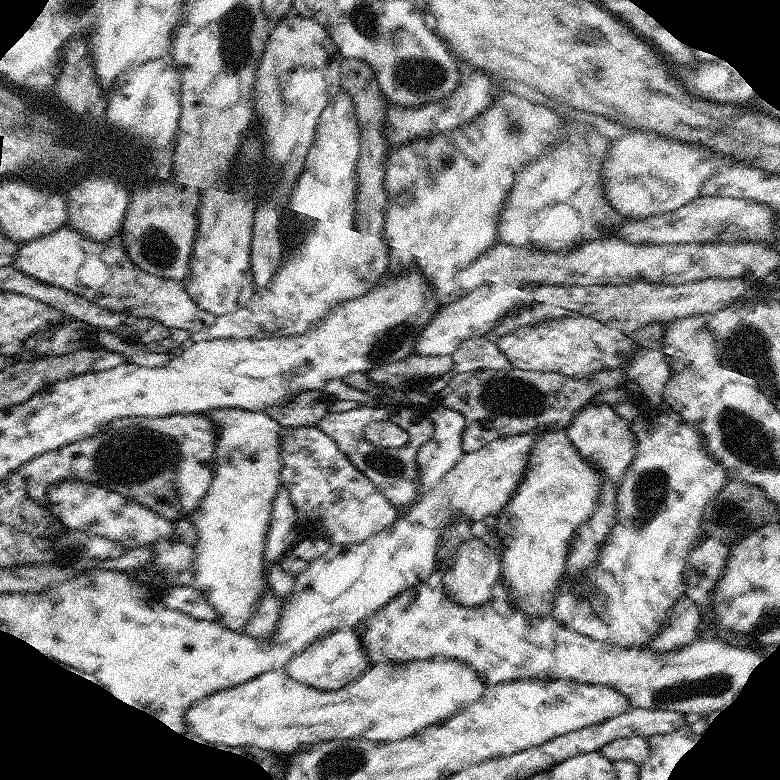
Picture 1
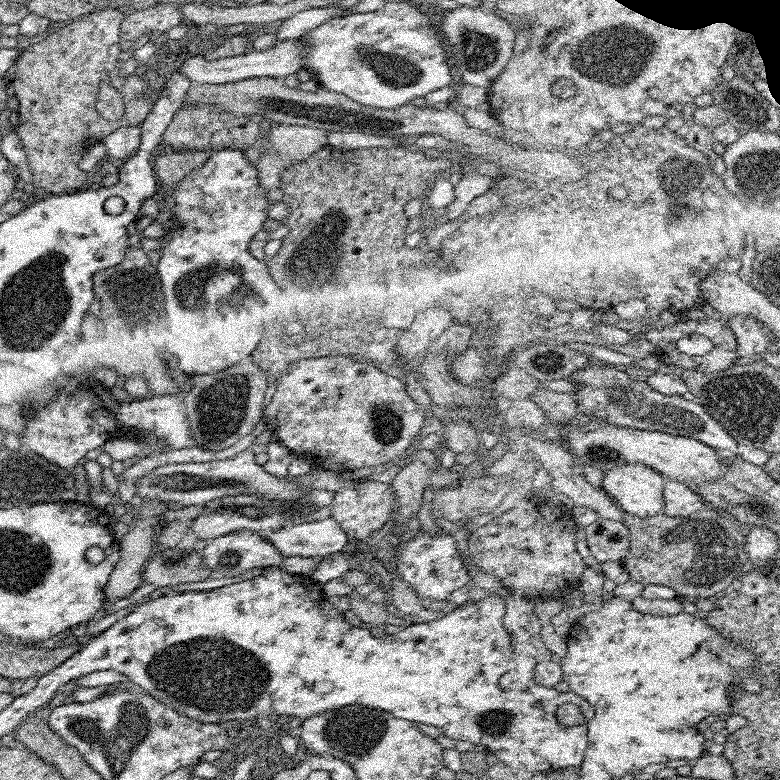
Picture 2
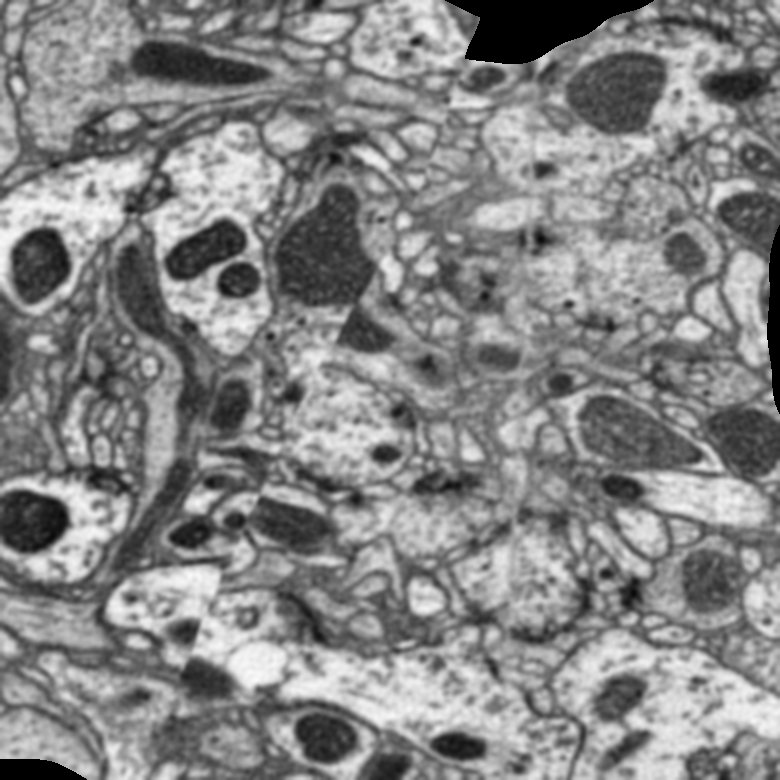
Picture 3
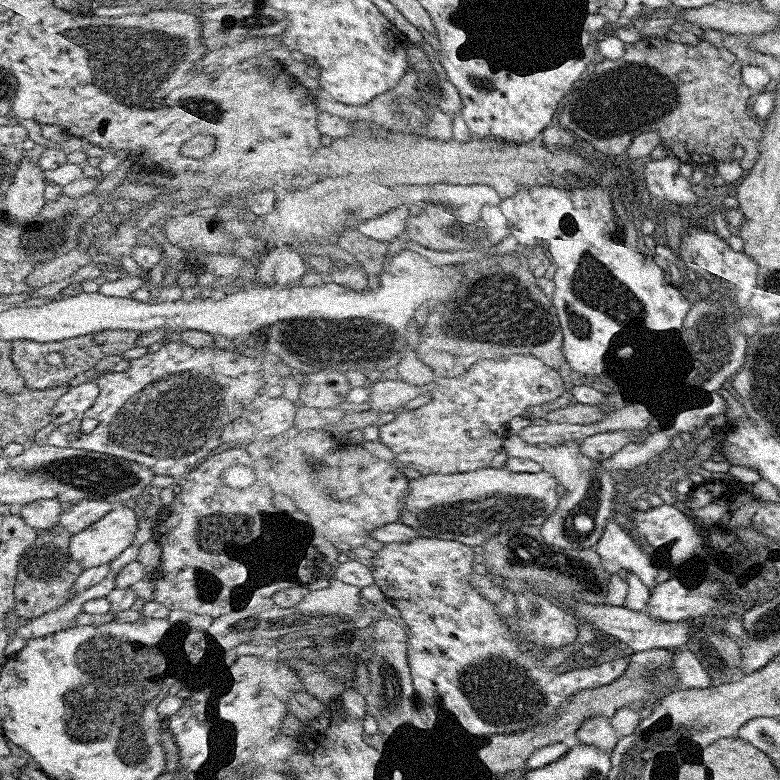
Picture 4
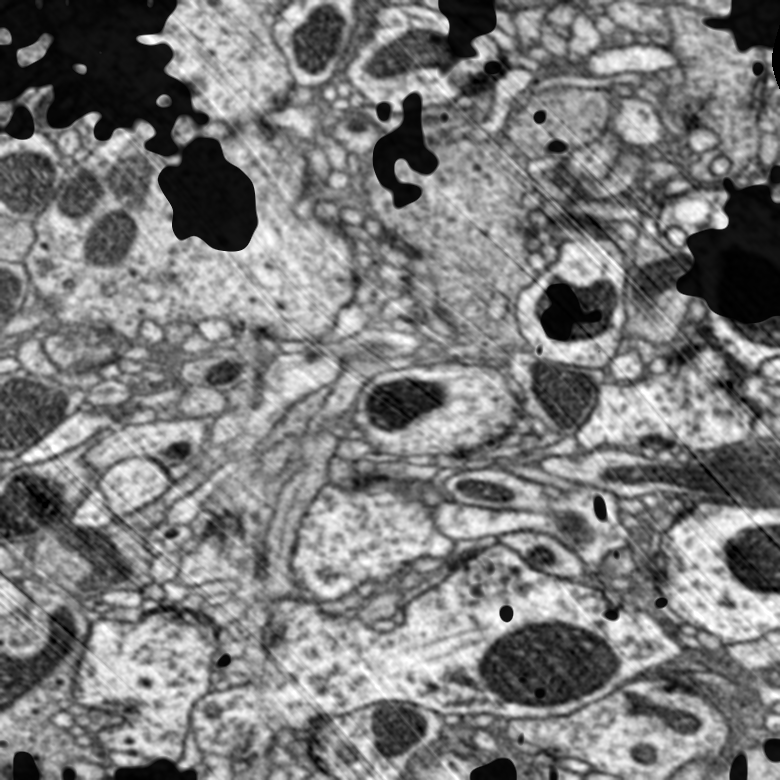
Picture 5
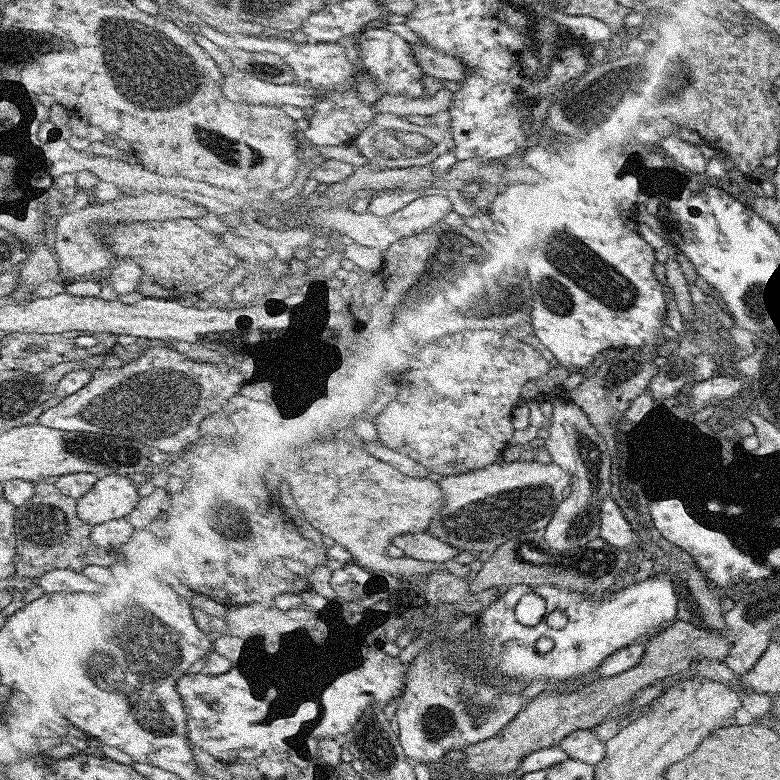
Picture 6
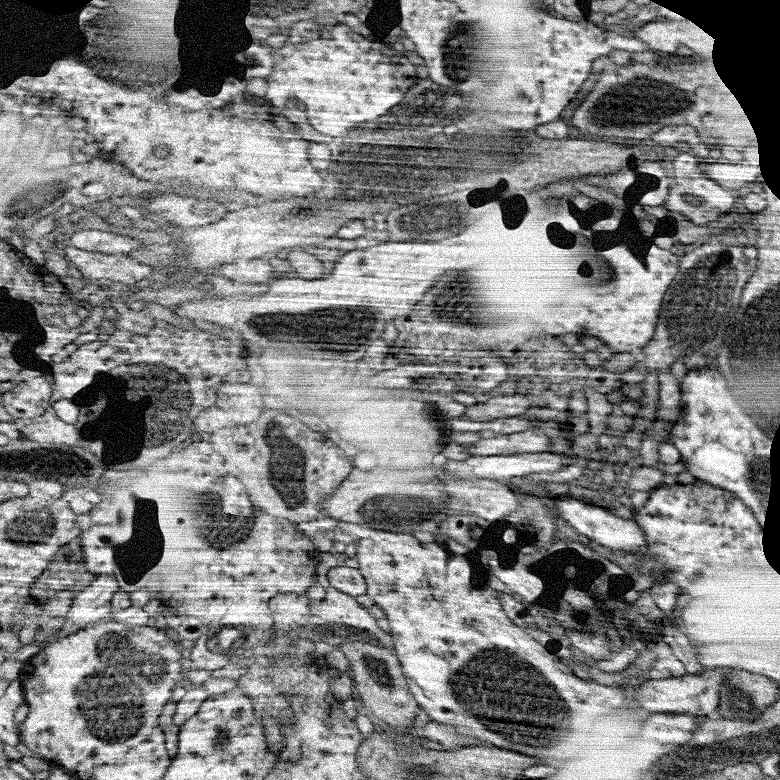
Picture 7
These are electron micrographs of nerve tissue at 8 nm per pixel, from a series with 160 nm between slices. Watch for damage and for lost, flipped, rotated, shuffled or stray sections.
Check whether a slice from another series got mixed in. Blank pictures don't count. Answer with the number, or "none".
1

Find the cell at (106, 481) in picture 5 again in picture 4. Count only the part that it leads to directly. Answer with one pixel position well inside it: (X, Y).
(102, 544)

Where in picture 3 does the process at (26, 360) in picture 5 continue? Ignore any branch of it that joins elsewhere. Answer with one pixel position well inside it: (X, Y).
(741, 278)

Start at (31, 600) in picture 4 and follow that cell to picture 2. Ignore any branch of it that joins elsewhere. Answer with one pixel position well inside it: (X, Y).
(698, 555)

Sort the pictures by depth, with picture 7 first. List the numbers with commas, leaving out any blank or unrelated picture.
7, 4, 6, 3, 2, 5

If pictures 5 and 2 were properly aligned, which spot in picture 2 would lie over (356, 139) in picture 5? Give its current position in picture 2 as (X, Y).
(432, 138)

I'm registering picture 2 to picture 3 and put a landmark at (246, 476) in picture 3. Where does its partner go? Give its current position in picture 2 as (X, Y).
(233, 505)

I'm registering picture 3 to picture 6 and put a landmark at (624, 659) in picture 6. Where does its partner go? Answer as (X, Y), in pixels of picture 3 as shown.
(156, 639)

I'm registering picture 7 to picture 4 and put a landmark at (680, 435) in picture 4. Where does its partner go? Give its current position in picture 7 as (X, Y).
(651, 427)

